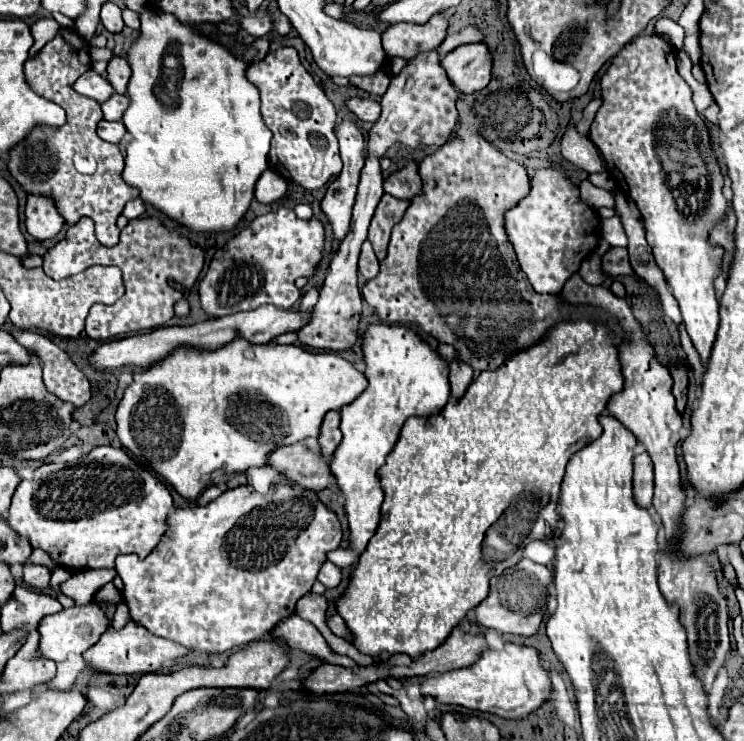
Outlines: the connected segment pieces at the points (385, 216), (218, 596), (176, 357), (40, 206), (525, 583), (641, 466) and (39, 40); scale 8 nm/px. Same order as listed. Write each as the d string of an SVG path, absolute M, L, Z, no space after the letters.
M388 194L382 196L382 200L374 212L370 230L368 230L368 240L372 242L378 260L382 260L382 256L386 256L390 232L392 232L394 224L402 220L408 206L410 206L410 200L398 200Z
M276 482L278 488L270 488L270 492L266 496L256 494L254 488L250 484L244 486L236 486L232 490L226 490L222 496L218 496L214 502L206 504L206 506L186 506L186 508L176 508L170 516L168 516L168 530L166 536L162 536L162 540L158 542L158 546L154 548L154 552L150 552L144 560L134 556L134 554L126 554L126 556L118 556L116 560L116 570L118 576L124 582L124 600L130 606L130 616L140 622L142 626L146 626L154 636L178 642L190 650L200 650L200 652L226 652L232 650L234 646L244 646L250 644L254 640L260 640L262 636L268 636L270 630L284 618L294 614L294 606L296 602L310 592L312 584L316 582L316 576L322 568L322 564L326 562L326 554L330 550L336 550L342 542L342 526L336 518L336 514L326 508L314 490L302 490L300 486L292 484L292 482Z
M236 336L232 342L224 344L218 350L200 350L200 348L190 348L190 346L180 346L174 348L166 358L154 362L148 370L134 374L132 384L126 388L124 398L120 402L120 408L116 412L116 422L118 422L118 438L120 442L138 458L150 464L150 468L160 474L168 484L174 486L174 490L184 498L184 500L196 500L208 486L208 482L212 480L212 474L220 472L220 474L232 474L232 472L246 472L254 466L264 466L268 460L268 454L274 452L280 446L290 446L294 442L306 440L310 436L318 436L320 434L320 424L326 416L326 412L330 410L340 410L342 406L350 404L354 398L358 398L366 388L366 376L362 372L358 372L348 360L344 360L342 356L334 354L334 352L310 352L298 344L276 344L276 342L268 342L268 344L250 344L248 340L244 340L242 336Z
M28 196L26 202L26 230L36 240L54 238L64 226L54 204L46 196Z
M522 558L516 566L502 572L502 576L490 578L490 592L472 612L472 620L484 628L492 628L500 634L534 636L542 624L546 610L546 588L550 582L550 572L542 564L534 564Z
M642 452L634 456L634 498L642 508L650 508L652 496L654 496L652 460L646 452Z
M42 18L42 20L34 22L34 24L30 26L30 32L32 32L32 36L34 36L34 46L42 48L46 42L50 42L50 40L56 36L58 28L60 28L60 26L58 26L58 22L56 22L54 18Z

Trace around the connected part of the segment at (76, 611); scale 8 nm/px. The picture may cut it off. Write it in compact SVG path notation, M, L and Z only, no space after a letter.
M90 602L84 606L72 606L66 608L54 616L46 616L46 620L40 622L38 632L40 632L40 654L54 660L54 662L64 662L72 654L84 654L92 644L100 640L100 636L108 630L110 618L102 610L98 602Z

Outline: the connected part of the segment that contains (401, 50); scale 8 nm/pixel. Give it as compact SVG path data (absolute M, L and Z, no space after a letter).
M434 14L426 24L398 22L382 34L382 48L390 58L414 58L418 52L436 50L446 38L448 22L442 14Z

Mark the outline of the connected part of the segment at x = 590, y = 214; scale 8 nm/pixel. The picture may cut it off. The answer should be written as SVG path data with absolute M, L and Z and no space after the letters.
M538 168L530 180L530 192L516 206L504 212L504 230L508 234L510 244L514 246L518 264L538 294L560 294L566 280L578 272L582 260L590 256L602 238L600 232L600 216L598 212L580 198L578 186L560 170L554 168Z

